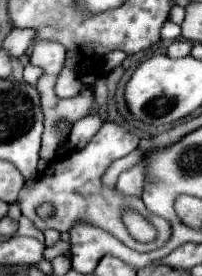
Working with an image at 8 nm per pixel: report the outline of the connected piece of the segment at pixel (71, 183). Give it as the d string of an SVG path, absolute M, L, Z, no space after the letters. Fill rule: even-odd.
M103 123L103 127L93 135L93 139L77 151L69 151L67 155L57 155L47 167L45 171L41 171L39 179L33 185L23 185L23 189L19 191L17 197L17 205L21 209L21 213L33 221L33 225L39 231L45 229L55 229L59 233L69 231L73 227L75 221L79 221L83 217L83 213L89 213L89 221L101 221L101 227L105 231L109 231L111 235L115 235L119 241L123 241L127 247L135 249L135 251L155 251L159 247L165 245L165 241L171 237L171 225L163 219L163 217L155 217L155 213L147 211L147 207L143 205L141 197L123 197L123 193L117 191L117 187L107 187L103 185L101 177L107 171L107 167L119 159L129 155L133 149L137 149L139 145L139 137L125 131L123 127L115 125L115 123ZM41 203L51 203L57 207L55 215L49 219L39 219L35 213L35 207ZM123 207L133 207L135 211L139 211L141 215L145 215L155 227L157 227L157 239L149 245L141 245L137 243L129 231L125 229L123 221L121 221L121 211Z

